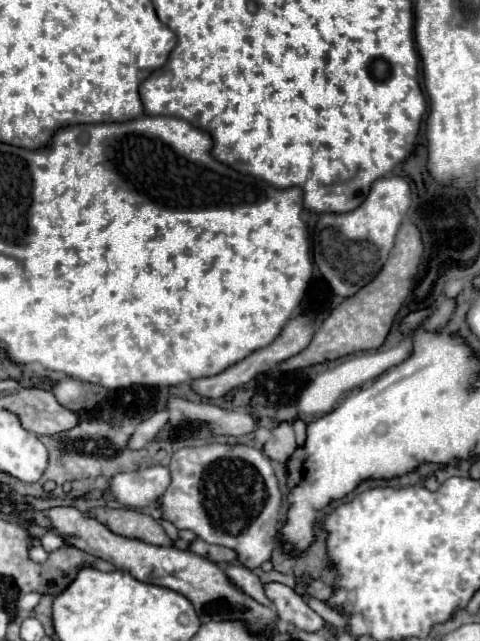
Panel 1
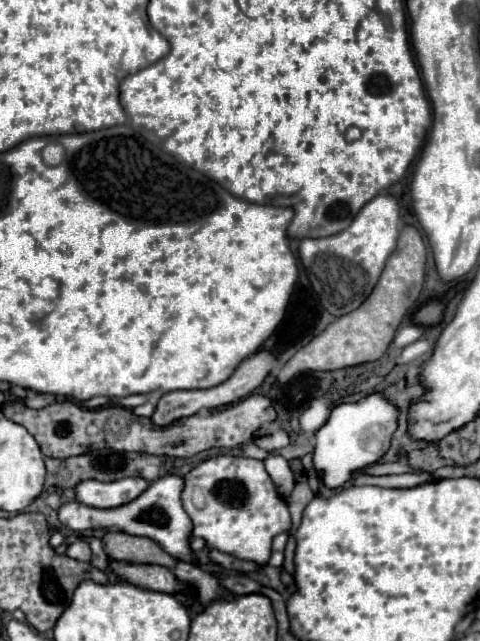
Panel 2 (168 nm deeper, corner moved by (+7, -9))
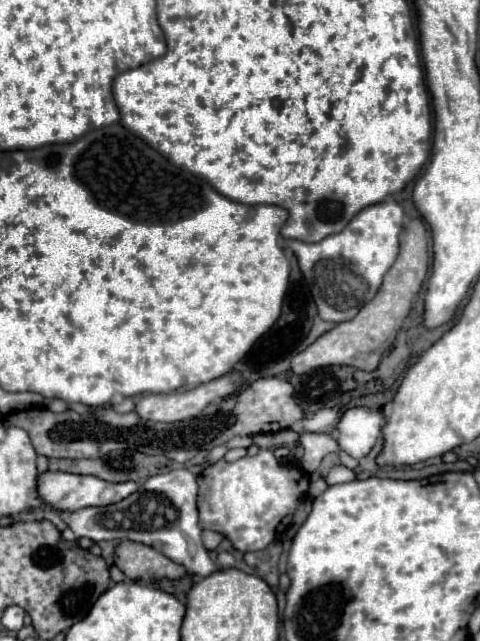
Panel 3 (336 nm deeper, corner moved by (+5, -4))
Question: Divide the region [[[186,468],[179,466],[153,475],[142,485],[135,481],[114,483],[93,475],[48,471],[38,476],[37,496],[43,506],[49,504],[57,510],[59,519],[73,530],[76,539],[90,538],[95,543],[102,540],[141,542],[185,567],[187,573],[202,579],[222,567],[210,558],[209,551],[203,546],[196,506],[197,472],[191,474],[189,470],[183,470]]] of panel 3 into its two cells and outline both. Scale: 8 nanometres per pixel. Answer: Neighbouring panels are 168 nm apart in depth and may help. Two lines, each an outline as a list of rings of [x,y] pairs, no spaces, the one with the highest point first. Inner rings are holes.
[[[179,466],[178,469],[151,476],[136,492],[115,505],[59,512],[58,517],[73,530],[76,539],[90,538],[95,543],[102,540],[141,542],[182,565],[187,573],[193,573],[197,579],[205,578],[222,567],[210,558],[209,551],[203,546],[196,506],[197,472],[191,474],[189,470],[183,470],[186,468]]]
[[[48,471],[37,479],[37,496],[41,499],[41,504],[49,504],[55,508],[56,513],[74,512],[85,507],[103,507],[115,505],[130,496],[140,487],[135,481],[127,482],[107,482],[93,475],[68,474],[68,472]]]

